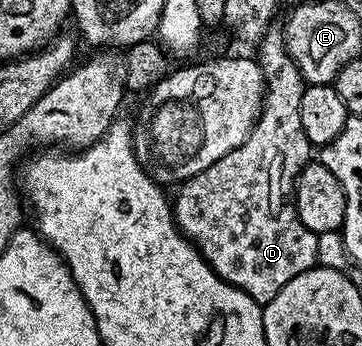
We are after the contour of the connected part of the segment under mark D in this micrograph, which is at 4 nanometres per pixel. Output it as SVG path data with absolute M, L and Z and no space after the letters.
M272 25L268 28L258 44L258 50L258 62L266 86L256 124L252 126L246 141L238 145L238 149L226 153L226 157L218 157L218 161L214 161L210 169L202 169L202 173L179 184L177 191L180 192L176 199L174 195L172 203L172 218L176 220L180 234L195 245L218 277L242 289L242 293L263 305L278 297L278 289L282 289L286 281L294 281L294 277L317 266L316 254L320 251L321 240L316 232L306 229L306 225L302 225L302 221L296 216L294 198L300 172L314 155L314 148L308 142L306 133L302 133L302 93L306 84L300 76L300 70L296 68L296 62L288 56L284 33L279 26Z

